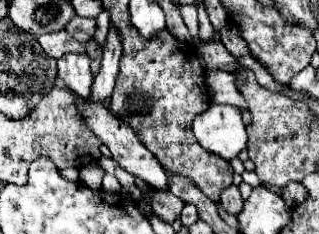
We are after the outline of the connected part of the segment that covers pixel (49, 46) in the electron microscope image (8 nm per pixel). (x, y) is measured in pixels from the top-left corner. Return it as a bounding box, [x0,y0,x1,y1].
[38,31,86,59]

